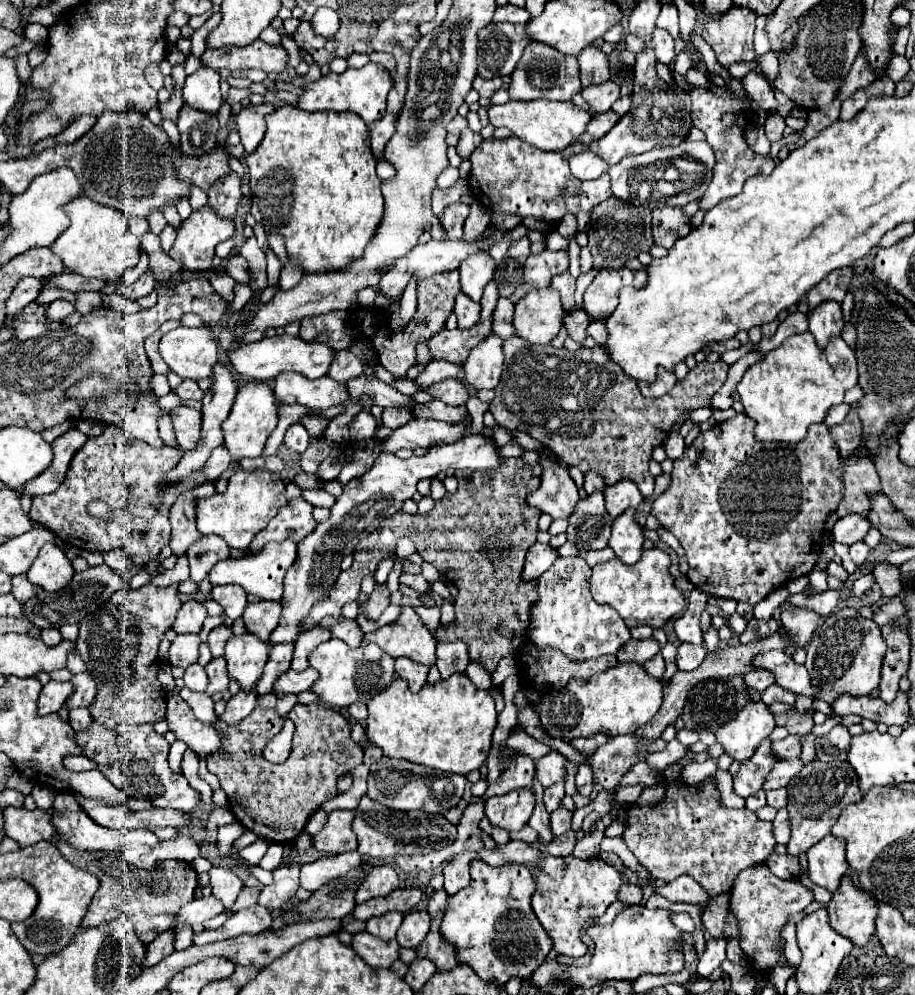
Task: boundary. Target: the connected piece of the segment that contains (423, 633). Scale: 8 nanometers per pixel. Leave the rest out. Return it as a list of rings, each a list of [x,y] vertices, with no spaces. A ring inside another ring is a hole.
[[[402,605],[400,617],[394,623],[364,635],[362,645],[364,643],[376,643],[394,659],[404,655],[422,665],[432,665],[436,661],[436,639],[410,605]]]

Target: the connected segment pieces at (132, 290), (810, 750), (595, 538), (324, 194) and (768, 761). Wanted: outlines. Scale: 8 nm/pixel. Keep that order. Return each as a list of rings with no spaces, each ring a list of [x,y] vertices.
[[[146,269],[146,273],[142,273],[136,283],[120,287],[118,293],[122,293],[122,295],[128,297],[128,299],[140,299],[140,297],[146,297],[154,287],[156,287],[154,273],[152,273],[152,269]]]
[[[809,733],[806,735],[806,738],[802,744],[800,759],[804,766],[808,765],[808,763],[815,759],[815,740],[816,737],[812,733]]]
[[[594,491],[580,499],[574,513],[568,517],[568,523],[568,541],[580,551],[604,549],[610,539],[612,519],[604,507],[602,491]]]
[[[282,105],[278,109],[274,109],[270,113],[270,117],[266,115],[266,135],[262,139],[262,143],[258,145],[258,149],[250,155],[244,157],[248,171],[250,171],[250,189],[252,189],[252,217],[262,223],[266,227],[266,231],[276,231],[282,233],[286,239],[286,251],[288,257],[304,267],[306,271],[326,271],[328,265],[334,265],[332,271],[336,269],[344,269],[350,265],[352,259],[358,259],[364,255],[366,245],[374,239],[378,225],[382,223],[384,217],[384,195],[380,191],[382,187],[382,179],[376,175],[376,157],[370,151],[370,129],[364,123],[362,117],[349,111],[335,112],[335,111],[322,111],[322,112],[308,112],[294,107],[294,105]]]
[[[764,739],[762,745],[756,749],[756,753],[748,761],[744,761],[738,773],[734,775],[734,791],[750,795],[760,791],[774,763],[778,763],[778,757],[772,751],[772,741]]]

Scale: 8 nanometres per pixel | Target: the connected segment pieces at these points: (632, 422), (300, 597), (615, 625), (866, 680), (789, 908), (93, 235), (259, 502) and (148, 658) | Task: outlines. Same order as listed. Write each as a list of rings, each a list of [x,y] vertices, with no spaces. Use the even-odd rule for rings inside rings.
[[[516,337],[504,341],[504,355],[506,367],[512,369],[504,371],[504,397],[496,397],[492,401],[492,415],[500,427],[518,429],[528,433],[530,437],[538,439],[542,445],[552,449],[566,465],[576,465],[580,471],[596,471],[606,485],[614,485],[620,479],[630,479],[638,485],[644,497],[650,497],[654,491],[654,477],[648,473],[648,461],[652,457],[654,447],[662,445],[670,431],[676,425],[676,419],[682,413],[688,413],[698,407],[710,407],[710,399],[720,387],[726,383],[730,365],[722,359],[718,361],[702,361],[696,363],[688,371],[688,377],[676,381],[674,389],[664,397],[652,399],[644,397],[632,377],[628,377],[620,365],[610,361],[610,353],[606,347],[596,345],[592,349],[580,347],[578,351],[568,351],[566,347],[556,349],[552,345],[526,345],[526,341],[518,341]],[[564,389],[568,395],[576,399],[576,405],[568,409],[564,405]]]
[[[468,435],[464,437],[462,441],[456,441],[452,445],[436,445],[428,451],[428,455],[424,457],[410,457],[410,459],[398,459],[394,453],[386,453],[382,451],[380,457],[374,461],[374,465],[370,467],[370,471],[366,471],[362,477],[356,477],[352,481],[348,481],[344,485],[344,491],[342,495],[336,499],[336,503],[332,505],[330,509],[330,519],[326,523],[318,523],[314,533],[310,533],[310,537],[306,537],[302,543],[298,543],[298,561],[296,565],[290,569],[290,573],[284,577],[284,595],[282,595],[282,615],[280,615],[280,623],[278,627],[270,633],[270,639],[268,639],[268,645],[278,645],[278,643],[294,643],[296,637],[302,633],[302,621],[308,617],[310,609],[322,601],[324,597],[328,597],[330,589],[334,589],[334,583],[340,575],[340,563],[344,559],[344,555],[352,555],[352,551],[356,549],[358,541],[362,541],[364,537],[368,537],[374,529],[378,529],[378,525],[386,519],[386,517],[392,517],[396,511],[402,509],[404,501],[410,499],[414,493],[416,493],[416,483],[422,479],[422,477],[436,477],[440,471],[446,471],[446,469],[454,469],[454,471],[460,471],[460,469],[496,469],[500,463],[500,457],[496,455],[496,443],[494,441],[488,441],[484,439],[482,435]]]
[[[558,557],[538,579],[538,605],[532,611],[528,637],[538,647],[552,647],[570,659],[592,659],[616,653],[630,639],[630,629],[610,605],[596,603],[590,595],[592,569],[582,557]]]
[[[844,607],[822,617],[818,629],[814,631],[814,637],[810,639],[804,665],[814,679],[814,685],[822,687],[818,697],[830,703],[844,693],[870,695],[880,683],[880,665],[884,653],[886,641],[880,627],[874,621],[864,619],[858,609]]]
[[[766,863],[754,865],[738,873],[738,877],[734,879],[734,887],[732,887],[730,909],[738,921],[740,947],[756,971],[772,969],[778,961],[784,959],[776,951],[776,943],[780,941],[780,931],[786,925],[790,915],[804,911],[812,901],[814,901],[812,889],[804,887],[798,879],[778,879],[768,869]]]
[[[82,195],[70,205],[66,205],[66,213],[70,217],[70,227],[54,241],[52,251],[64,261],[68,271],[80,273],[84,277],[94,277],[102,281],[116,281],[130,267],[134,267],[140,259],[140,239],[132,235],[128,227],[128,217],[114,209],[92,201]]]
[[[238,469],[230,479],[228,479],[228,489],[218,495],[214,493],[212,497],[198,499],[196,507],[196,523],[202,535],[220,535],[230,547],[236,549],[246,549],[250,541],[260,533],[268,521],[278,513],[280,507],[284,507],[288,501],[284,497],[284,483],[276,473],[270,473],[266,469],[258,471],[244,471]]]
[[[172,583],[168,587],[154,587],[154,585],[144,585],[136,591],[124,589],[118,591],[94,613],[86,615],[78,627],[80,635],[76,641],[76,649],[82,655],[88,673],[94,673],[98,677],[98,697],[92,705],[92,719],[106,725],[114,727],[118,723],[156,723],[164,719],[166,713],[166,695],[156,679],[158,675],[158,645],[164,639],[164,633],[172,627],[174,617],[182,605],[180,601],[180,591],[178,583]]]

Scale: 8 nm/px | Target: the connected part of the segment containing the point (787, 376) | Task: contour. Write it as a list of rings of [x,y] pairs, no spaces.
[[[804,331],[796,337],[790,337],[782,349],[776,349],[774,353],[766,353],[760,361],[750,365],[738,383],[736,391],[740,395],[740,401],[744,405],[744,413],[756,421],[756,437],[760,441],[788,441],[796,443],[806,437],[806,429],[812,423],[822,423],[826,417],[826,411],[832,405],[842,403],[844,393],[852,389],[858,381],[856,373],[856,357],[850,345],[838,335],[828,341],[824,349],[818,349],[814,337],[810,337],[810,331]]]

